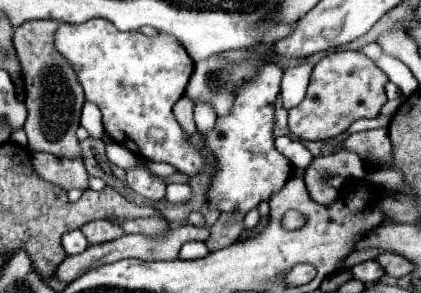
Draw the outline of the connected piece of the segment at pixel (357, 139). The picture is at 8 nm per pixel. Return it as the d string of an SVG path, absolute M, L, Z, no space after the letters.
M383 127L349 135L343 141L343 149L357 153L361 157L365 169L369 169L369 171L393 167L393 147L391 147L387 129L383 129Z

